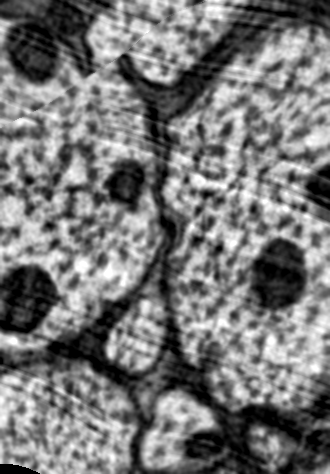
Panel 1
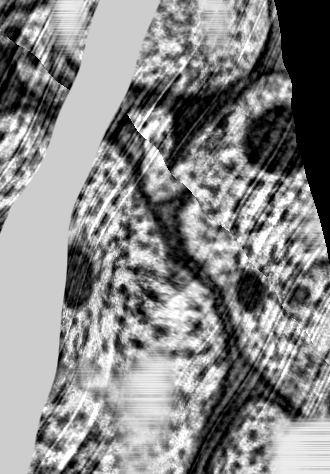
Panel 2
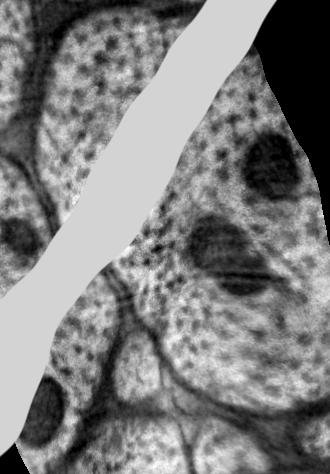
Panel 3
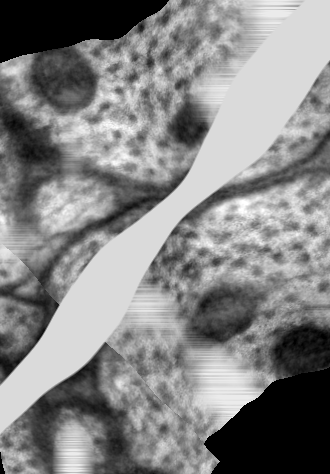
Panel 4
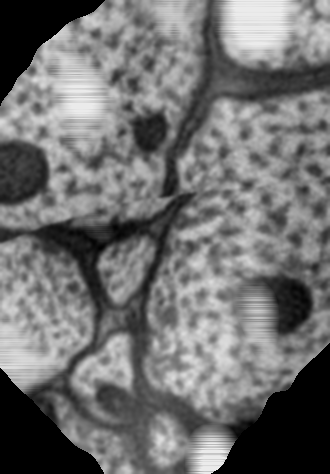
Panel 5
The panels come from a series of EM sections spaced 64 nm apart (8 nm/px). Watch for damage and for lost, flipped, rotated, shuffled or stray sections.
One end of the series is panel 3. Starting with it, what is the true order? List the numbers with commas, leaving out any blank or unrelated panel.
3, 4, 2, 1, 5

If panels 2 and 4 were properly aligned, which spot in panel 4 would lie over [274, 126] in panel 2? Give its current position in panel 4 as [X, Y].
[45, 84]

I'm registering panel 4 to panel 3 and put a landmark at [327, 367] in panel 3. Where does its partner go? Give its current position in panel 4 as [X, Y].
[157, 438]

